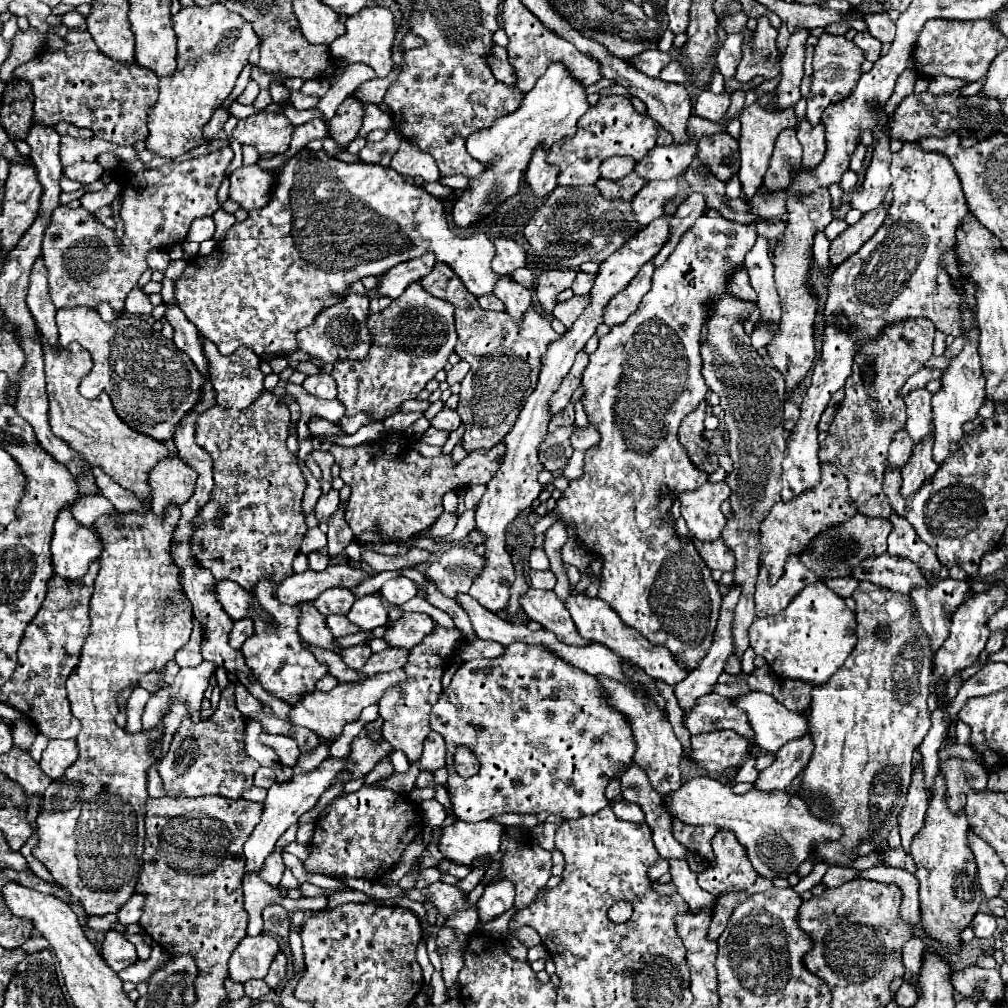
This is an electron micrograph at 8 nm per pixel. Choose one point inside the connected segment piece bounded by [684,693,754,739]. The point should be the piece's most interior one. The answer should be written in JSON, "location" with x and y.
{"location":[711,712]}

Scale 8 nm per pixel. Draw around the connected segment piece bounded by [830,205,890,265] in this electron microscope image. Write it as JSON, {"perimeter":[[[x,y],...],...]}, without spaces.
{"perimeter":[[[880,205],[870,213],[864,213],[858,223],[842,231],[830,245],[830,261],[834,265],[840,265],[854,251],[858,251],[858,247],[862,247],[862,243],[866,243],[874,235],[874,231],[884,223],[888,211],[890,211],[890,205]]]}

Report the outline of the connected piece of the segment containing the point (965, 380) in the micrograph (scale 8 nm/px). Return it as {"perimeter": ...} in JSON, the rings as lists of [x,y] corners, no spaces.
{"perimeter":[[[964,311],[964,327],[966,327],[966,345],[962,353],[952,361],[952,365],[946,369],[942,377],[942,389],[934,393],[932,397],[932,407],[934,407],[934,461],[942,465],[948,457],[960,451],[960,441],[964,439],[964,423],[972,421],[978,417],[978,409],[986,401],[986,379],[982,375],[982,363],[978,355],[978,339],[972,337],[972,329],[976,329],[976,323],[970,317],[970,311]]]}

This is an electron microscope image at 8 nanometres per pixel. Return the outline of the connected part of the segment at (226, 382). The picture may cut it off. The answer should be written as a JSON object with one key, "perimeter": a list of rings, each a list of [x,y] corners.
{"perimeter":[[[202,337],[202,345],[204,345],[204,355],[208,359],[208,371],[212,377],[212,385],[216,389],[216,399],[220,407],[230,407],[230,409],[246,409],[254,403],[254,399],[258,399],[256,395],[264,391],[264,375],[260,371],[260,359],[254,355],[254,351],[250,351],[248,347],[240,347],[238,351],[234,351],[234,355],[224,357],[216,351],[216,345],[210,339]]]}

